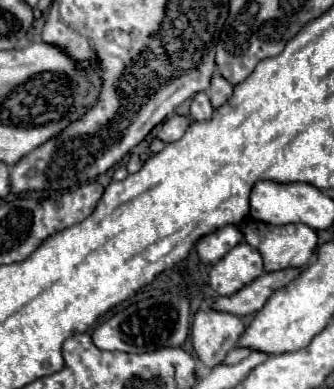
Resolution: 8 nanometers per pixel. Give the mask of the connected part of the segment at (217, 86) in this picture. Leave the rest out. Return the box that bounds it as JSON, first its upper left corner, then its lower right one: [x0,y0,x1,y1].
[207,75,233,107]

